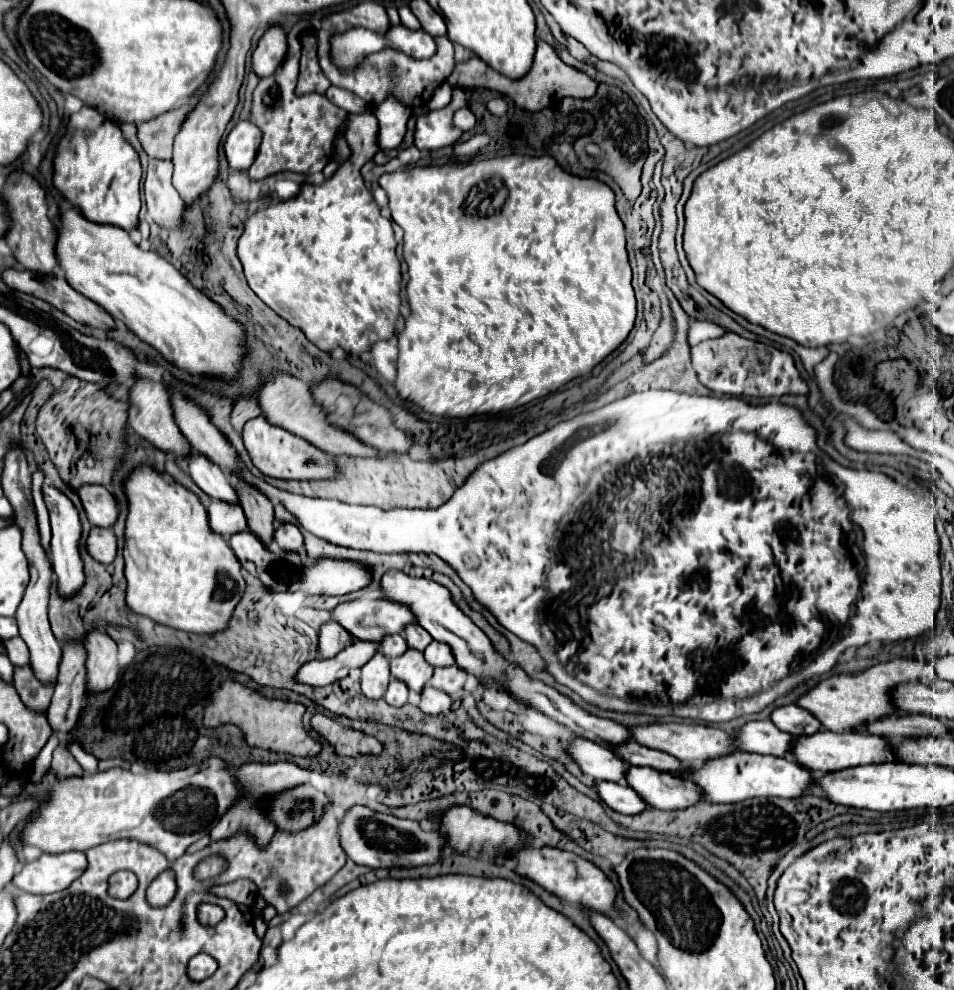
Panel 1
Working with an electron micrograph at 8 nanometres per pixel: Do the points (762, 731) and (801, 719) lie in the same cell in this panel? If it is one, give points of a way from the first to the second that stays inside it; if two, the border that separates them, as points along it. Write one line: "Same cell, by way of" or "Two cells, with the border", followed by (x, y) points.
Two cells, with the border (770, 719), (777, 728), (796, 737)

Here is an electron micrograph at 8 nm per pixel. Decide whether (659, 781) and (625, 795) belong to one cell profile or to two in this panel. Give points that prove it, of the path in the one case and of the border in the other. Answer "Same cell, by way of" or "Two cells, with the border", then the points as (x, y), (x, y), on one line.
Two cells, with the border (626, 783), (632, 786), (635, 792), (647, 801), (650, 807)

